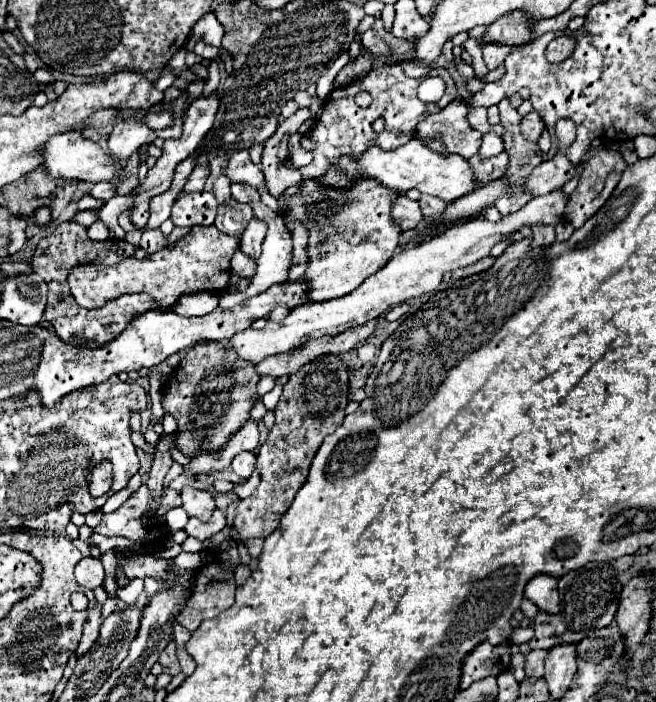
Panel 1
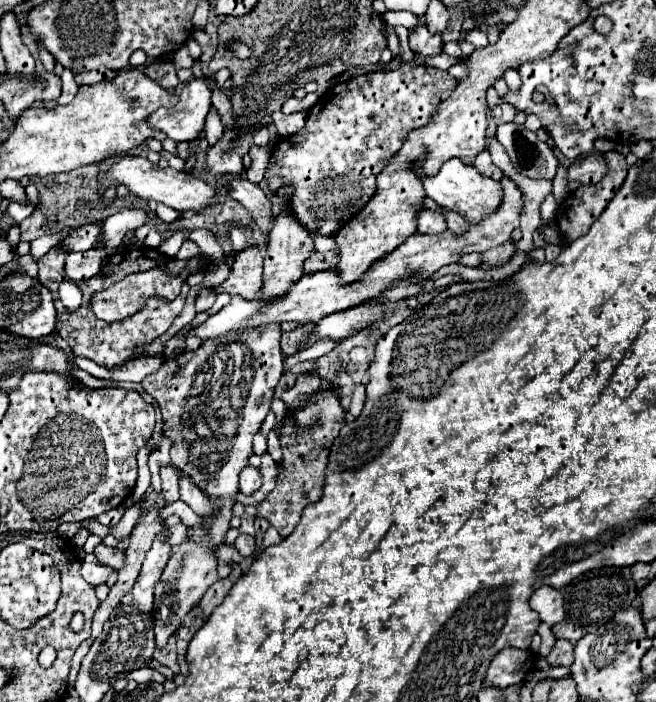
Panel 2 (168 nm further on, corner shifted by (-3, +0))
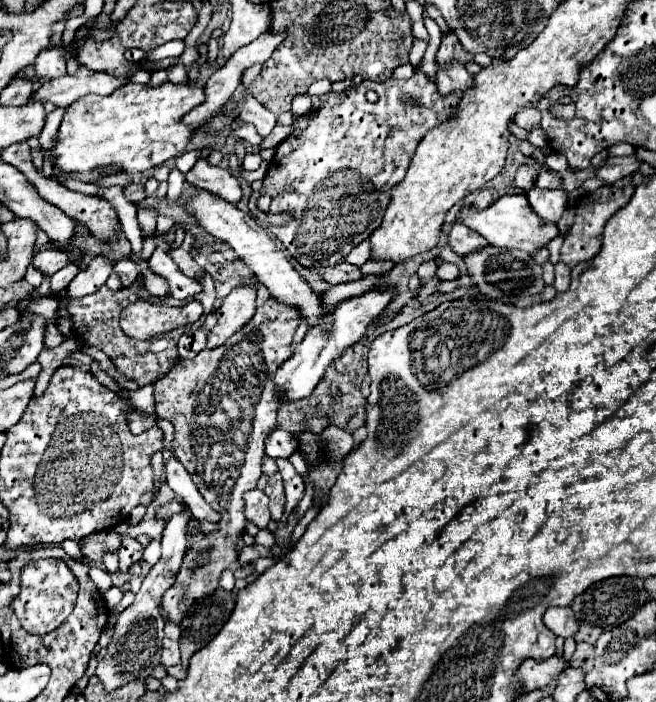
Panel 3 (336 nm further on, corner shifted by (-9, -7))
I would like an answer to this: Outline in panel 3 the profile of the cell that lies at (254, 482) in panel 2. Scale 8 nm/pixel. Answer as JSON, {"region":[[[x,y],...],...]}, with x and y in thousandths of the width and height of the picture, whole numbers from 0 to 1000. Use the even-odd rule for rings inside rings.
{"region":[[[384,697],[372,705],[372,731],[381,745],[387,745],[393,754],[405,754],[412,745],[412,728],[409,728],[409,711],[402,699]]]}

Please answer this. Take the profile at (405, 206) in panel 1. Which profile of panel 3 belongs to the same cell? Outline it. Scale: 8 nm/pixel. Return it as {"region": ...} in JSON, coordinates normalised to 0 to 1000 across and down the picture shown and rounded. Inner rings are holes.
{"region":[[[695,318],[692,326],[686,329],[686,352],[698,360],[698,363],[716,363],[723,358],[732,358],[735,352],[744,352],[747,346],[741,346],[741,340],[735,340],[735,335],[729,335],[726,329],[720,329],[716,323]]]}

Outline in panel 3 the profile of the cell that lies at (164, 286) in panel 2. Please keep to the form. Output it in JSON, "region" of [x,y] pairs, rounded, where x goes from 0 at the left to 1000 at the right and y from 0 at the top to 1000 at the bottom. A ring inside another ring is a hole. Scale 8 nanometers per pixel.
{"region":[[[210,426],[186,443],[183,466],[195,480],[223,486],[232,480],[244,480],[253,472],[290,463],[305,452],[308,434],[302,429],[293,429],[280,437],[253,437]]]}

